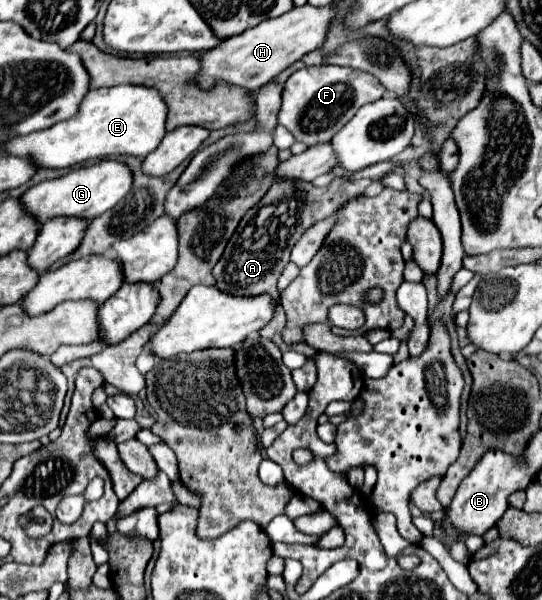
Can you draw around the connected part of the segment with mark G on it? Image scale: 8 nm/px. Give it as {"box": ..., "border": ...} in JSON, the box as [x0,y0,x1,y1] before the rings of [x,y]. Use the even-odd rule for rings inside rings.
{"box":[20,160,132,222],"border":[[[100,160],[90,166],[74,168],[68,174],[44,180],[36,186],[32,186],[20,200],[28,208],[30,214],[38,218],[38,222],[46,222],[52,216],[84,216],[84,218],[96,218],[104,214],[106,210],[114,208],[132,188],[132,170],[118,160]]]}

